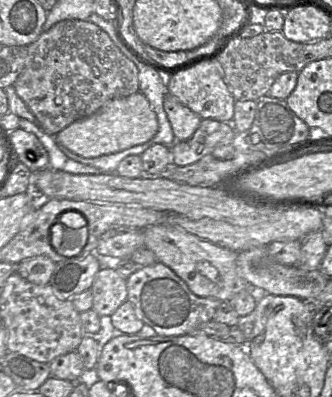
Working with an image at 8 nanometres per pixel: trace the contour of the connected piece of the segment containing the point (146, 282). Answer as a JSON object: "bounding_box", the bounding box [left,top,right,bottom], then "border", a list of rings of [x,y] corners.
{"bounding_box":[127,262,222,336],"border":[[[157,262],[145,266],[133,273],[127,279],[127,301],[129,301],[136,312],[137,317],[145,327],[149,327],[160,336],[181,336],[196,331],[197,327],[213,319],[216,309],[222,301],[211,297],[200,297],[195,295],[172,269]]]}

